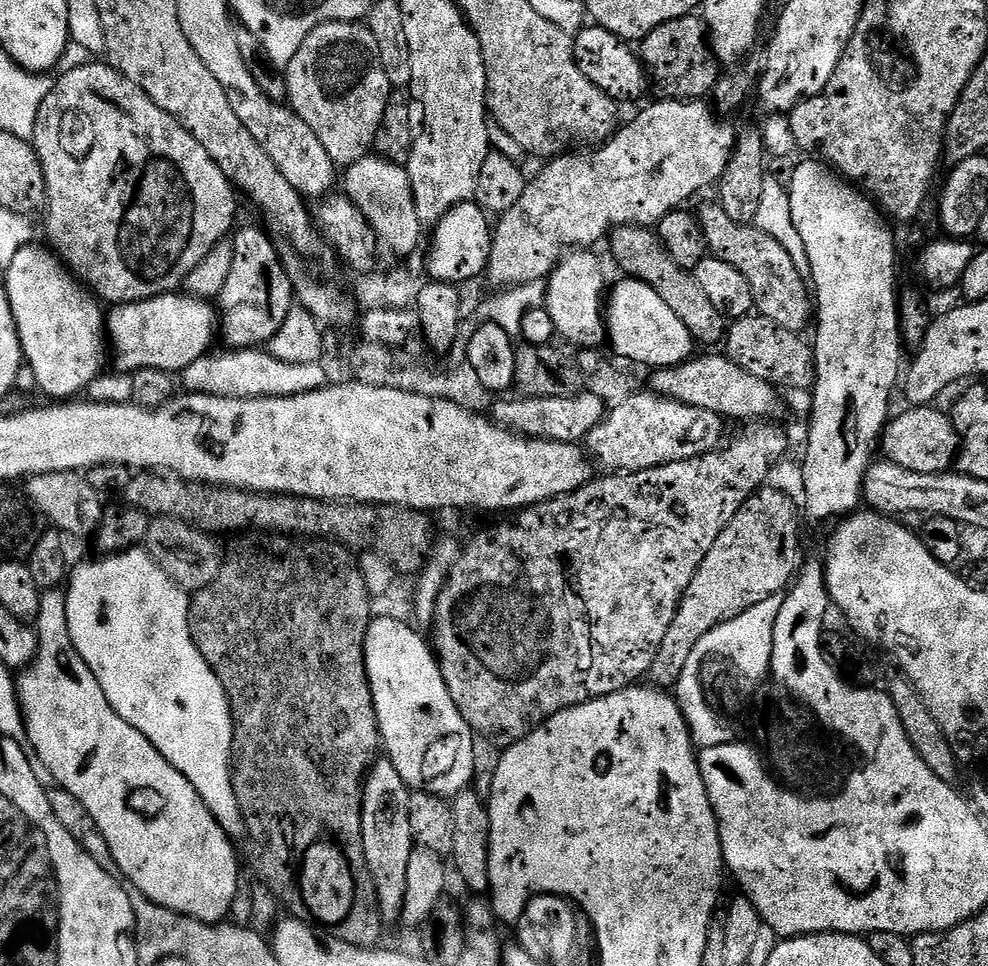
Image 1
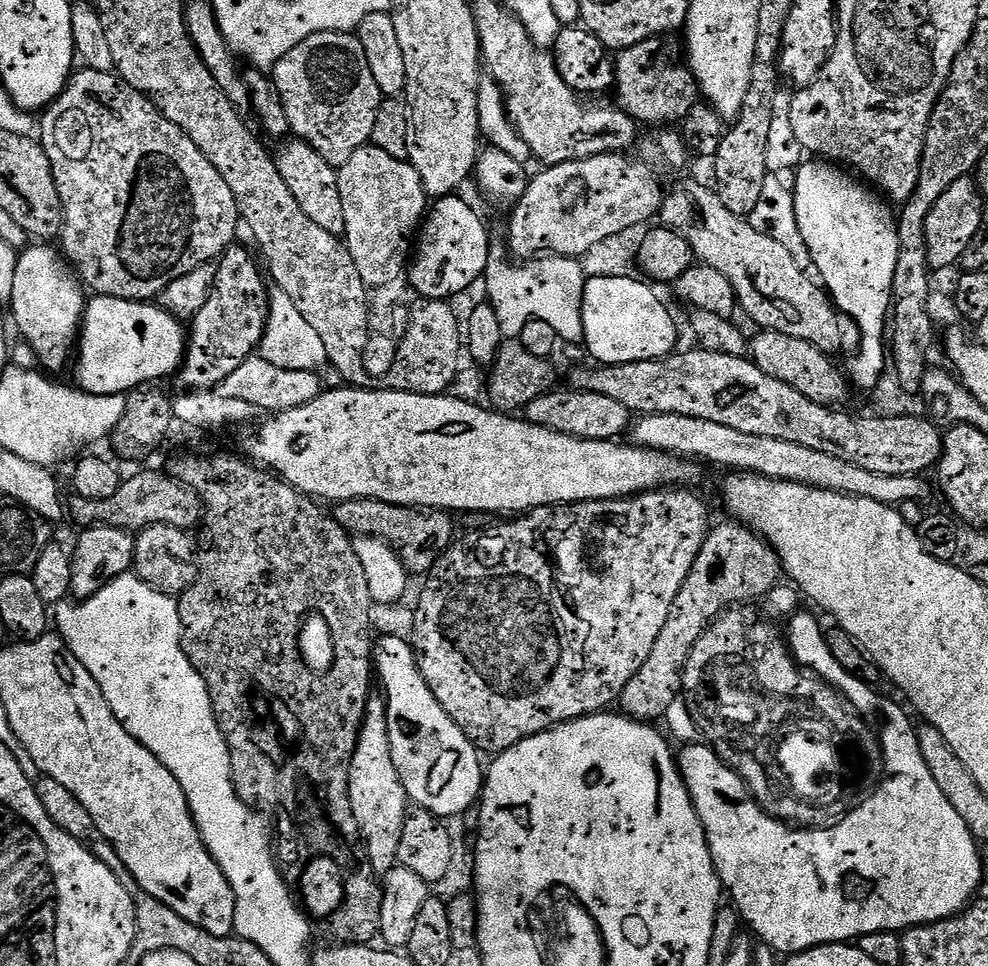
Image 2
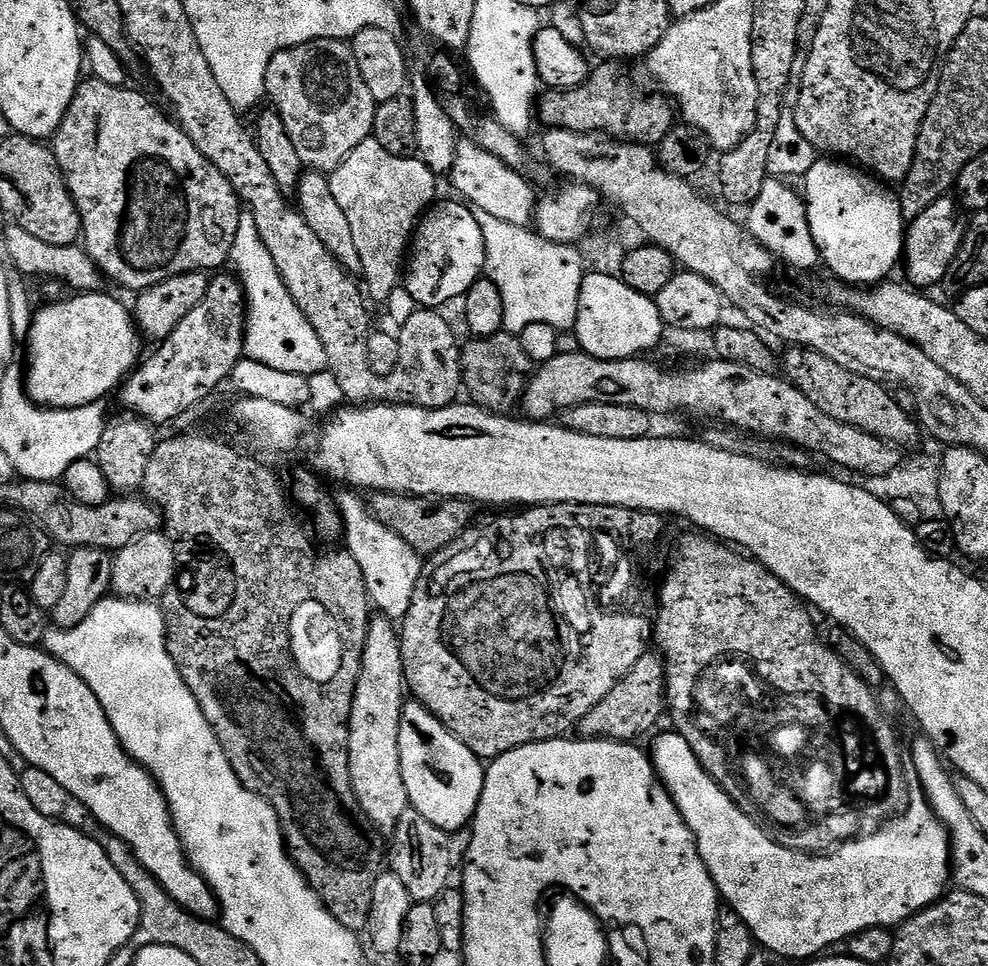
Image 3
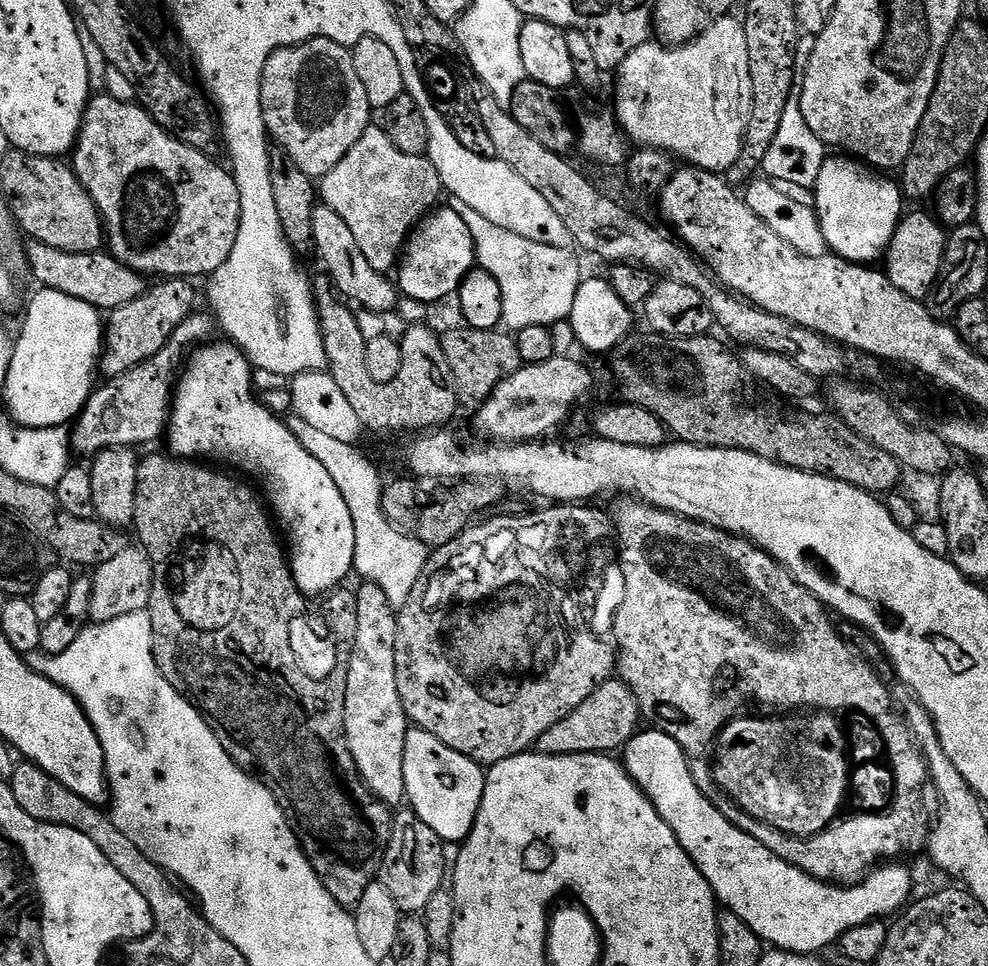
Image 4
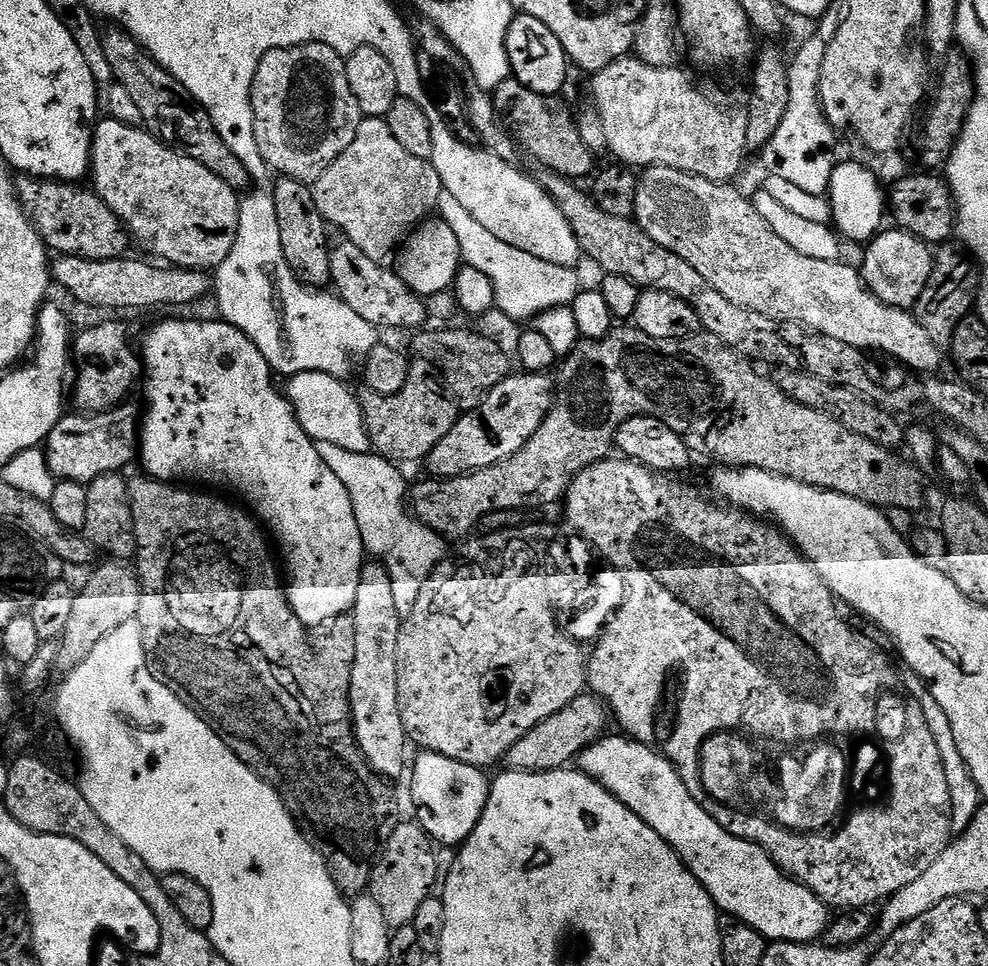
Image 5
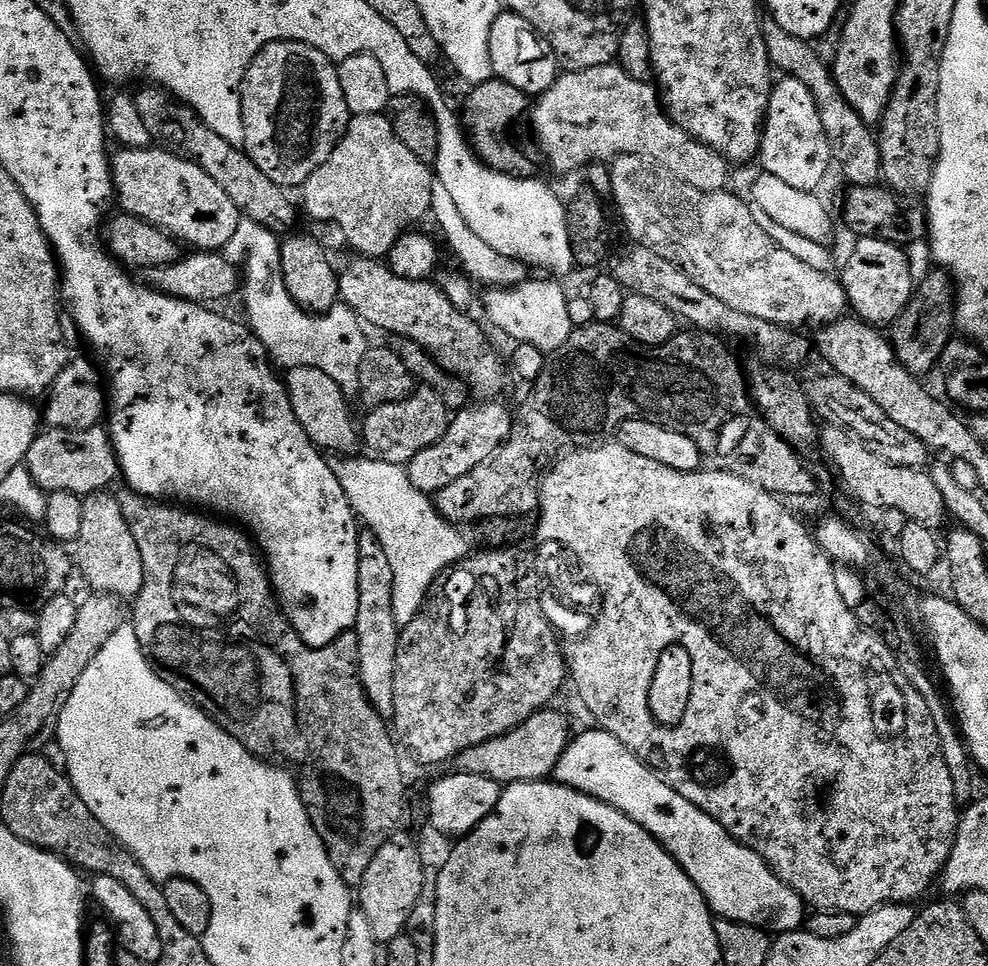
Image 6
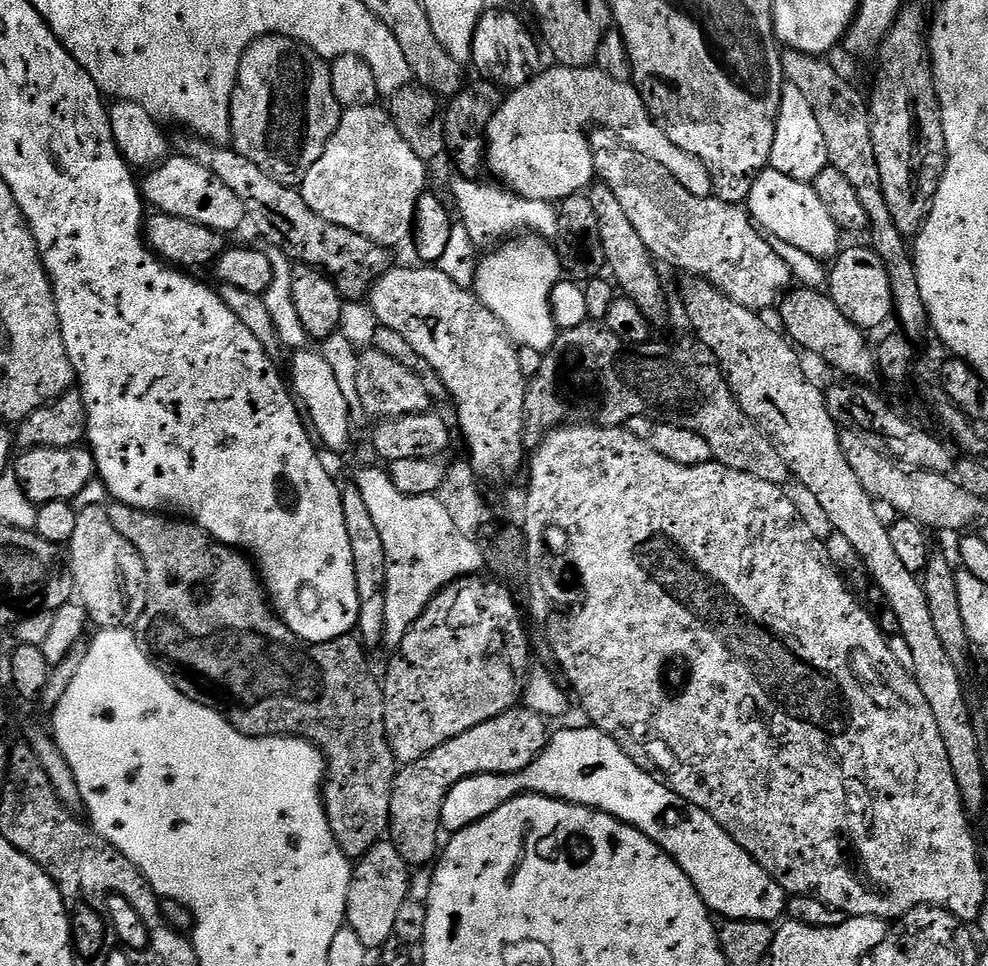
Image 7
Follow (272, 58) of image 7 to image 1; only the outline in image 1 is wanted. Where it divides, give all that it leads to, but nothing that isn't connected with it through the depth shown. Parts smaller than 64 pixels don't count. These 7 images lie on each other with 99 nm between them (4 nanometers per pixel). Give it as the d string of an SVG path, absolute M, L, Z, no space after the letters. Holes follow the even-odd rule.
M330 20L320 24L298 46L294 58L286 65L288 82L288 99L293 112L318 134L326 154L337 166L347 166L366 158L376 147L378 126L382 122L382 114L388 105L390 94L394 91L390 78L386 78L386 70L382 70L380 55L376 49L374 34L367 23L351 20Z

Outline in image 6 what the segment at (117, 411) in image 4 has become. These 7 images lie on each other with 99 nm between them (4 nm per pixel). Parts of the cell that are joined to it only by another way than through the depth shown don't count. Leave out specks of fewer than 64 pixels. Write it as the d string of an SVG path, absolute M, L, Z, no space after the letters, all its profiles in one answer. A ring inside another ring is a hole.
M103 427L85 432L48 428L37 435L24 459L30 478L44 493L69 492L81 498L111 489L118 480L116 451Z

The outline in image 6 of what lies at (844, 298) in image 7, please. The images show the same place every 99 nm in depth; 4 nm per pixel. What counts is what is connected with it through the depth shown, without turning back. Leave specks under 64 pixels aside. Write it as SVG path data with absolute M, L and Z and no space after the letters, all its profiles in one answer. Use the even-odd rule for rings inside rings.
M869 236L858 240L851 261L842 271L842 283L851 311L865 324L891 326L912 300L912 264L904 252L907 251L901 245L893 244L891 240Z

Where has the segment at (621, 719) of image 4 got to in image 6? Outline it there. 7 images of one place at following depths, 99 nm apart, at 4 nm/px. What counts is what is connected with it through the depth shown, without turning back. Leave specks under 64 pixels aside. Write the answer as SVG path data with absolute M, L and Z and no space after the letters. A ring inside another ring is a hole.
M549 706L543 712L536 712L526 718L526 722L514 730L495 736L493 740L487 740L478 746L470 746L458 757L459 771L485 776L501 786L525 784L531 780L547 781L555 773L570 739L567 718L554 709L555 707Z

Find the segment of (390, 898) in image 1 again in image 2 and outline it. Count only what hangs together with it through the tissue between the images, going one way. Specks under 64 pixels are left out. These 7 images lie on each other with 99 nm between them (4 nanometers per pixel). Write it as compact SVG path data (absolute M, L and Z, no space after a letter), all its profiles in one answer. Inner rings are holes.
M380 694L369 695L368 712L364 716L358 734L358 742L350 766L350 806L354 806L354 818L358 818L358 830L364 840L364 849L368 852L370 866L376 871L377 877L383 878L392 868L397 867L400 859L398 846L402 846L402 830L404 819L408 817L410 811L410 801L402 786L402 778L398 778L398 770L394 770L394 758L390 754L388 701Z

